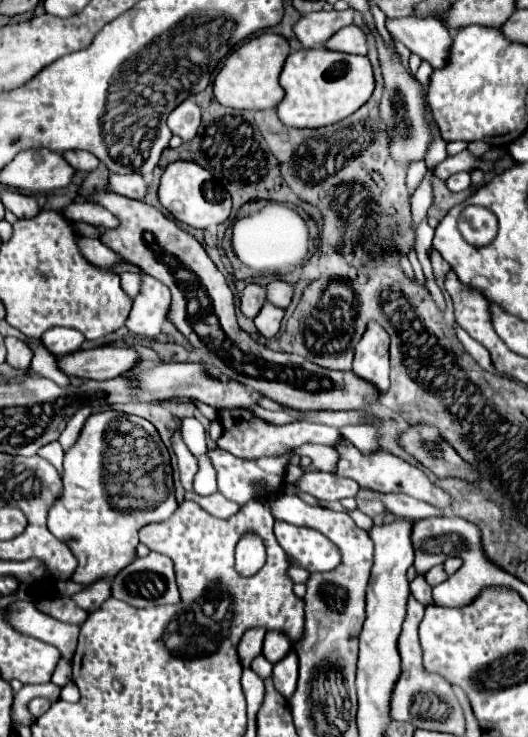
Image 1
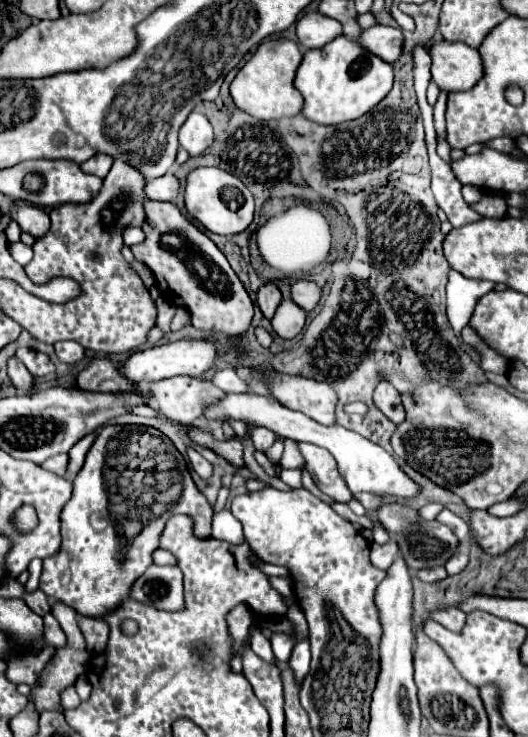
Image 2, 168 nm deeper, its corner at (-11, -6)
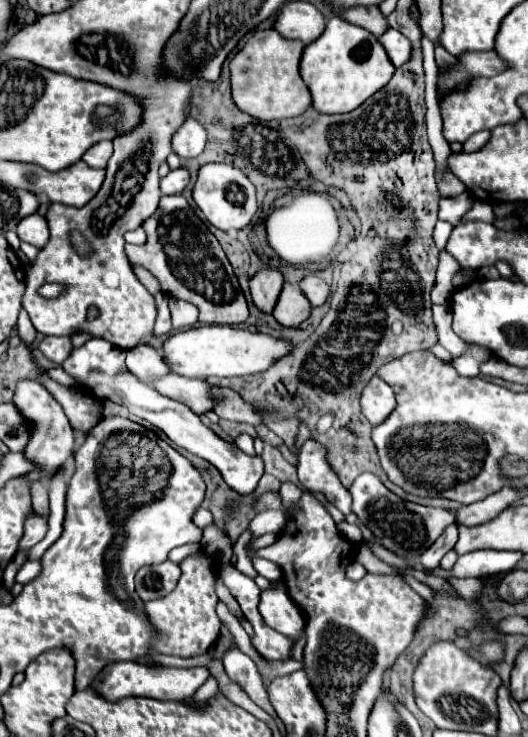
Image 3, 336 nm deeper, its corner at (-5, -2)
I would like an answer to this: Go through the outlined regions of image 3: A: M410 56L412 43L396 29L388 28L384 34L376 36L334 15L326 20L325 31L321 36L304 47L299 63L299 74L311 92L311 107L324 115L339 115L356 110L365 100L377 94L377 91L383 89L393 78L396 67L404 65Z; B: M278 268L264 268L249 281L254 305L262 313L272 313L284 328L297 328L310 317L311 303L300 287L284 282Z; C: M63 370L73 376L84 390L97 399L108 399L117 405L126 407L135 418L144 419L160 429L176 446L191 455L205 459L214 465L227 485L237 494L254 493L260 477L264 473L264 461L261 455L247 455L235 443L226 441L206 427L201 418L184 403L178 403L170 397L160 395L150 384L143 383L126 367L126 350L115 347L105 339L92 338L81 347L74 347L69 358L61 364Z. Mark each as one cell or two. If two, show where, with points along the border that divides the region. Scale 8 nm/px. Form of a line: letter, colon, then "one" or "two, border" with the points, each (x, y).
A: two, border (377, 36), (378, 42), (395, 67)
B: two, border (284, 282), (278, 297), (272, 312)
C: one

